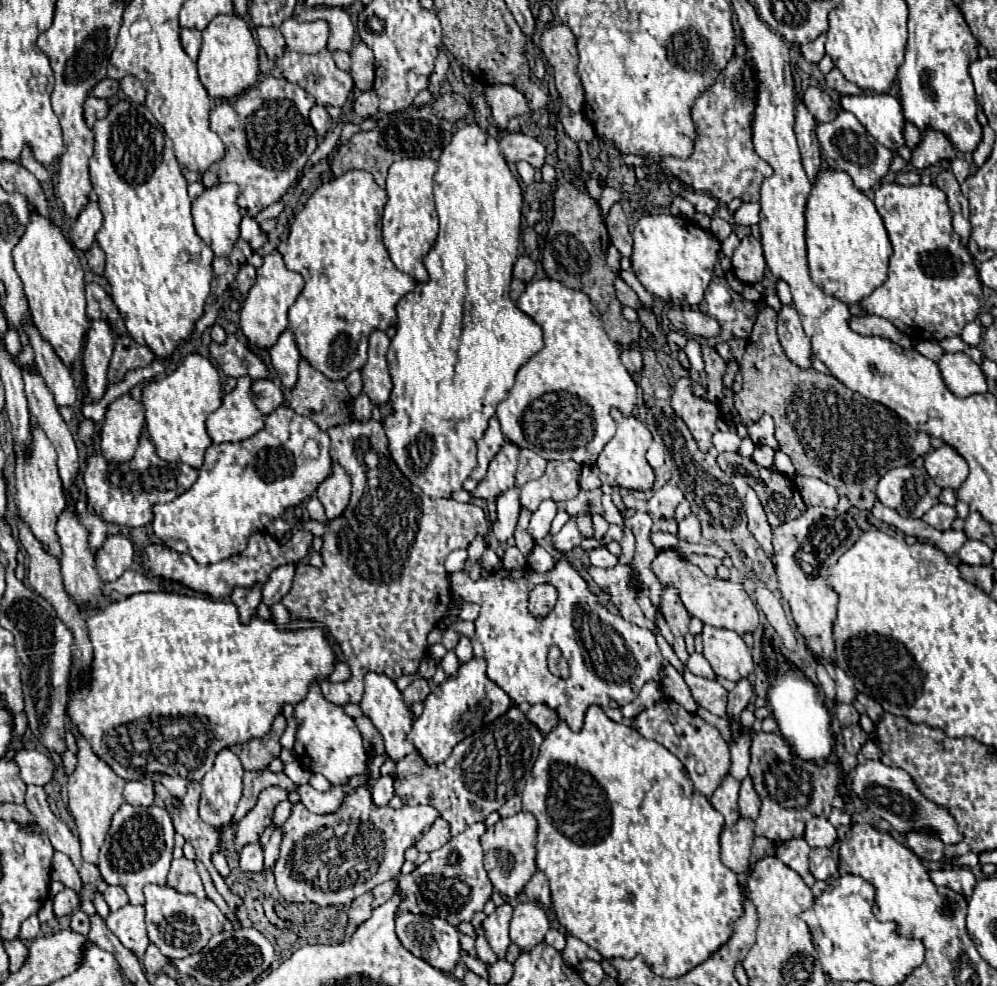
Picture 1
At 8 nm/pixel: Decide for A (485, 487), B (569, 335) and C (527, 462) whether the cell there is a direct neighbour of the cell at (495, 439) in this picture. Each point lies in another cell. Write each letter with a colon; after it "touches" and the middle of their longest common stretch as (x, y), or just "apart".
A: touches (492, 459)
B: touches (500, 428)
C: apart

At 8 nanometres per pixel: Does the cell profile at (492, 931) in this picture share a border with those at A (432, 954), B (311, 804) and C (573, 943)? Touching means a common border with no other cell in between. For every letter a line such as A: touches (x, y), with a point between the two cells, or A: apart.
A: apart
B: apart
C: apart

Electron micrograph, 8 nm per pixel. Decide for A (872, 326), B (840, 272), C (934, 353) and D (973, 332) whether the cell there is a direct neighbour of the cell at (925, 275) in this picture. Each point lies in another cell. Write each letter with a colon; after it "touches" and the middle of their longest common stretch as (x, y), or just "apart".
A: touches (892, 325)
B: touches (890, 243)
C: touches (927, 339)
D: touches (966, 324)

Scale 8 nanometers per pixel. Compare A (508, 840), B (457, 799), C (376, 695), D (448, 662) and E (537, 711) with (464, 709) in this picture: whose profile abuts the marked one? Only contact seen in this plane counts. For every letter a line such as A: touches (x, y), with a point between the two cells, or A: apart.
A: apart
B: touches (478, 728)
C: touches (408, 734)
D: touches (456, 672)
E: apart

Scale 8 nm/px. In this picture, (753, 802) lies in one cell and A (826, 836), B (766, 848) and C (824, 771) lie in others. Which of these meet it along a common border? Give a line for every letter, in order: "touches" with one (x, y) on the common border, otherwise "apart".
A: apart
B: apart
C: touches (757, 794)

